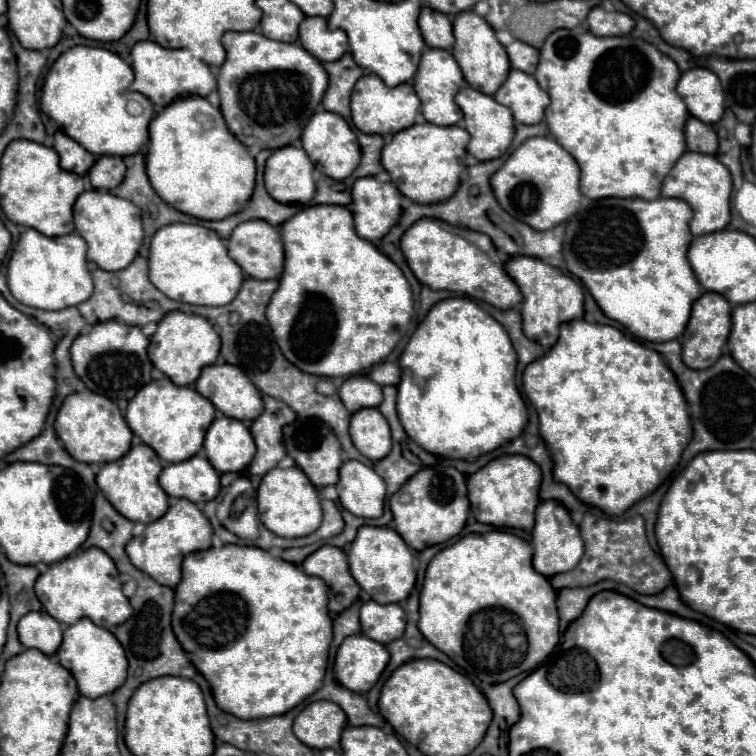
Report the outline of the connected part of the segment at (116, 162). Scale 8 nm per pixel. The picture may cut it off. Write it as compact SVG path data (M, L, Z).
M100 156L90 168L88 178L94 188L98 190L112 190L116 188L126 174L126 166L120 156Z

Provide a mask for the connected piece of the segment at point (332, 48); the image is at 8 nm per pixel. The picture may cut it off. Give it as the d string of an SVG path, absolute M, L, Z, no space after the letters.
M304 18L300 24L302 46L320 62L334 62L348 50L344 30L328 30L326 18Z

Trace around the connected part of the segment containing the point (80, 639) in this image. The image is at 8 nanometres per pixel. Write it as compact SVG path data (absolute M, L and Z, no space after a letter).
M82 618L64 630L64 640L62 640L56 656L58 656L58 662L74 674L82 696L98 698L98 696L110 694L116 688L120 688L126 680L128 662L126 662L122 644L116 640L116 636L112 632L96 626L90 618Z

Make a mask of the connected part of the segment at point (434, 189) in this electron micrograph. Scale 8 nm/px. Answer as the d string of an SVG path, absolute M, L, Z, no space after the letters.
M414 124L406 130L394 134L382 150L382 166L392 178L392 184L410 200L418 204L436 204L454 196L460 174L466 168L466 144L470 134L460 126L434 126L434 124Z

